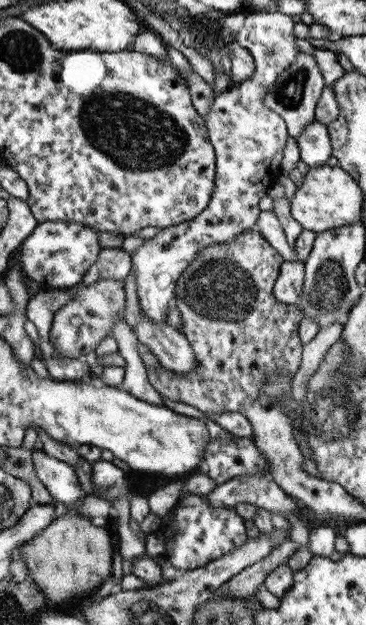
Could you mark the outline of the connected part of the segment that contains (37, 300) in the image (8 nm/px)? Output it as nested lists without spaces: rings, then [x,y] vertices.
[[[43,286],[37,295],[31,298],[26,305],[25,316],[37,328],[40,337],[40,349],[43,352],[43,361],[55,355],[55,349],[49,343],[53,315],[64,306],[67,306],[69,299],[73,300],[76,297],[78,287],[63,290],[65,291],[61,291],[57,295],[56,288]]]

